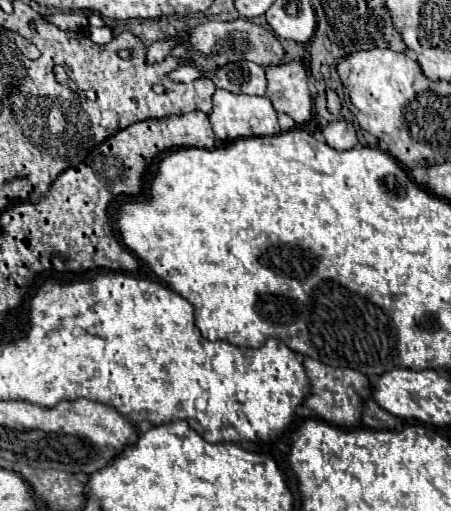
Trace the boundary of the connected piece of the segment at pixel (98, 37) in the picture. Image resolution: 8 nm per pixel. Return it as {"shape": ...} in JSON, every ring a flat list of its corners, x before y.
{"shape":[[89,27,89,37,95,41,95,43,109,43,109,39,113,37,113,31,111,27]]}

